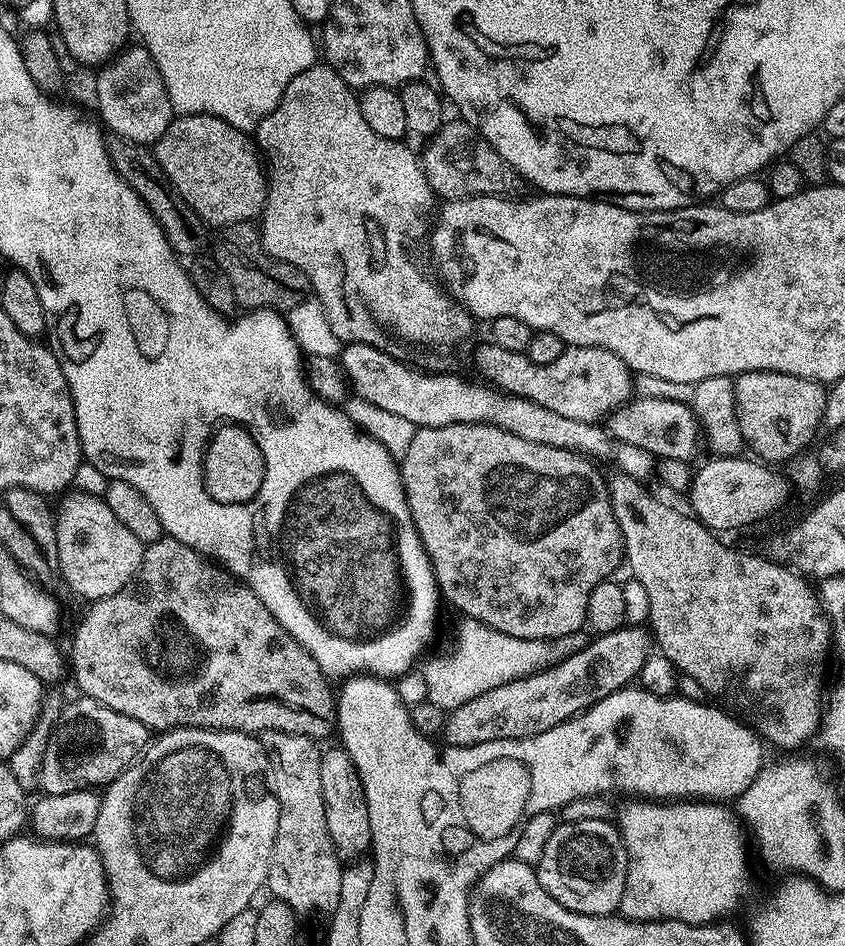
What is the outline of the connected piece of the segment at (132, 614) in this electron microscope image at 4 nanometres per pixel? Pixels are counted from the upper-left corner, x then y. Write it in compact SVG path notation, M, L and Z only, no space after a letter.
M165 534L162 539L147 545L144 550L144 565L136 573L136 579L118 594L107 596L91 605L88 617L81 622L72 640L72 676L89 700L96 700L110 710L126 714L126 718L135 718L153 733L167 732L170 728L223 728L225 732L246 732L259 734L270 730L282 730L286 734L302 734L317 742L323 736L333 735L336 727L336 703L334 688L328 685L329 677L318 666L318 662L296 641L290 633L266 610L266 606L250 590L248 585L237 580L231 572L201 556L195 548L178 542Z

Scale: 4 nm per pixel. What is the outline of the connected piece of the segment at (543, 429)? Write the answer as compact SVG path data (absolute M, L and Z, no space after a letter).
M344 344L342 350L344 353L338 356L338 363L344 369L351 391L366 402L378 406L378 410L398 414L398 418L406 418L406 422L416 425L417 428L451 424L493 424L518 438L526 438L526 442L565 448L589 458L605 456L612 460L616 456L615 467L627 476L648 478L644 476L653 475L652 455L638 446L617 443L599 423L590 424L577 422L574 418L562 418L562 414L554 414L554 410L546 410L529 400L507 395L492 386L483 388L480 384L471 384L460 376L432 376L436 374L403 364L374 346Z

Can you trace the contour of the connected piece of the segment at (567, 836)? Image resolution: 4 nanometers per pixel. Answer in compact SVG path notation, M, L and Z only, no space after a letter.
M578 821L573 824L557 823L555 831L546 842L542 858L535 864L536 876L542 886L559 904L587 916L610 916L619 909L622 890L626 890L628 851L624 838L615 823L606 821Z

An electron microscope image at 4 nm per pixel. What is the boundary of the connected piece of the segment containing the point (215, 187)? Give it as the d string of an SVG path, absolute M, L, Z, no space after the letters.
M177 115L166 134L156 141L154 155L158 166L162 166L166 178L172 183L172 189L213 229L227 228L229 224L246 224L263 213L268 181L262 157L249 133L239 132L222 118Z

